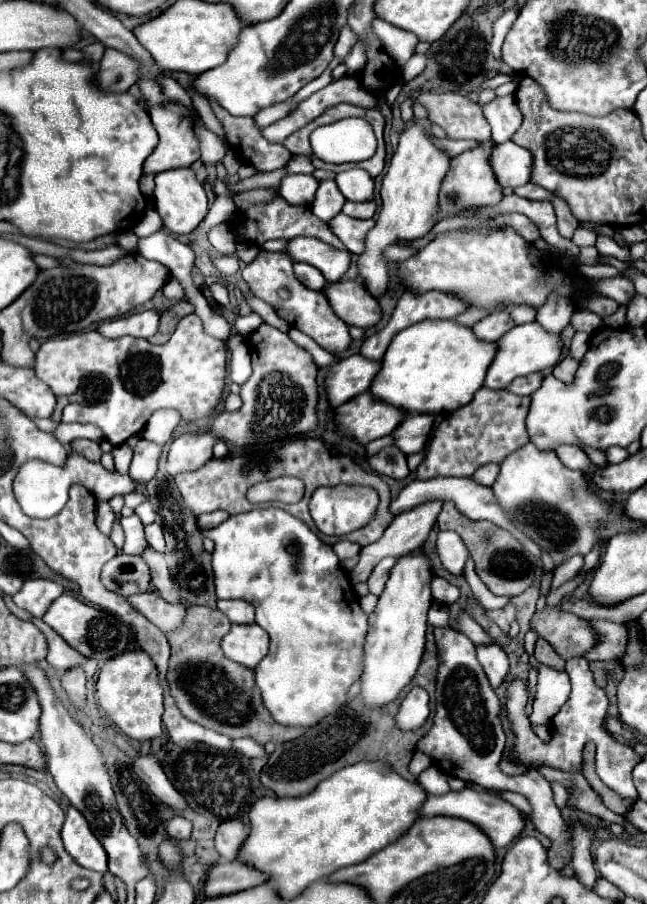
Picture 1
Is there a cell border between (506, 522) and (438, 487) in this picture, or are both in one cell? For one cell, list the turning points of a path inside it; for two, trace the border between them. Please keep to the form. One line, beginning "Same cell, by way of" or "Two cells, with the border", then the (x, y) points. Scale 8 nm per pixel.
Same cell, by way of (472, 500)

